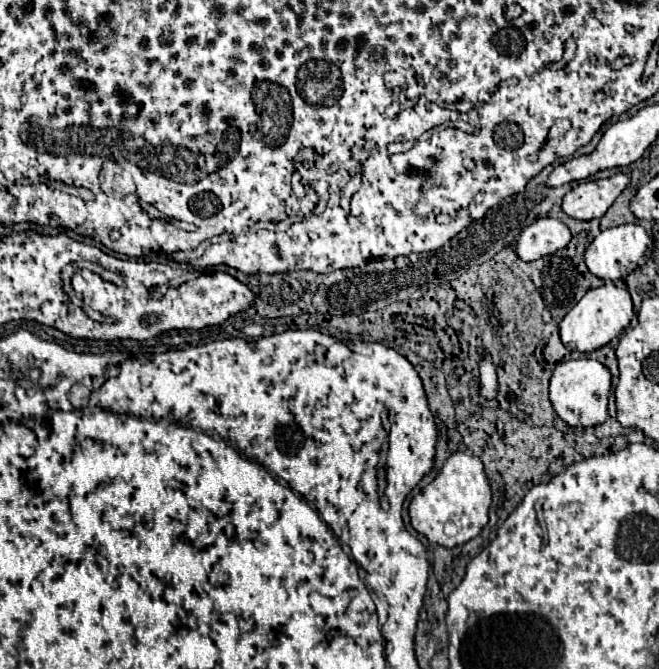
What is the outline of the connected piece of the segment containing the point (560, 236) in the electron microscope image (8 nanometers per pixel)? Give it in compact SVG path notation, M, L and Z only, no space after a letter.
M539 218L531 226L527 226L517 244L515 252L521 260L539 260L547 254L553 254L569 244L573 234L569 228L557 218Z

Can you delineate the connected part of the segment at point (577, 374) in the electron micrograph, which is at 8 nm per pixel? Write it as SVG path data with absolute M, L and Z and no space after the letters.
M577 358L557 364L549 384L549 398L559 418L563 418L569 426L583 428L605 422L605 418L609 416L607 414L609 392L611 392L611 372L605 364L601 364L595 358Z

